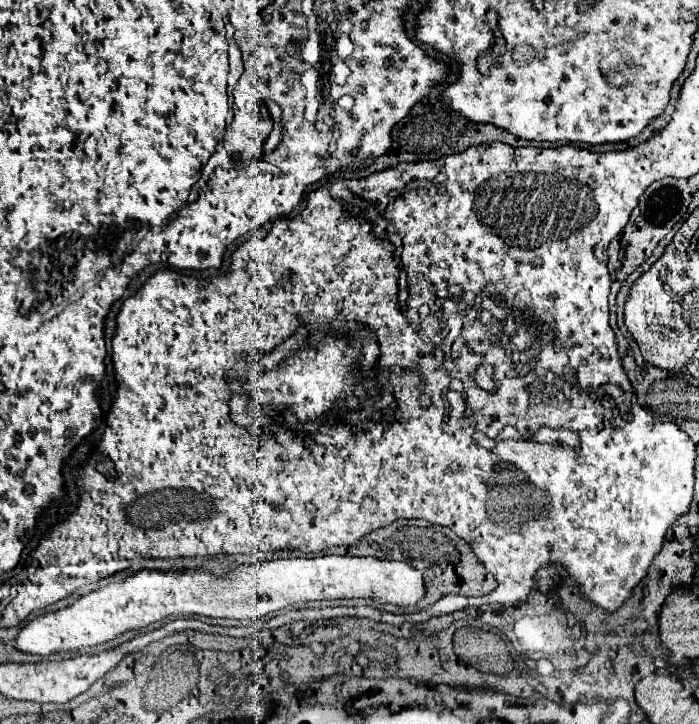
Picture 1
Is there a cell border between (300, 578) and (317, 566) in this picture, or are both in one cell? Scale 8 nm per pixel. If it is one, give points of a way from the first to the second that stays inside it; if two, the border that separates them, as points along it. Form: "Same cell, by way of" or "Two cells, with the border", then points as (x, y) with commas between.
Same cell, by way of (308, 572)

